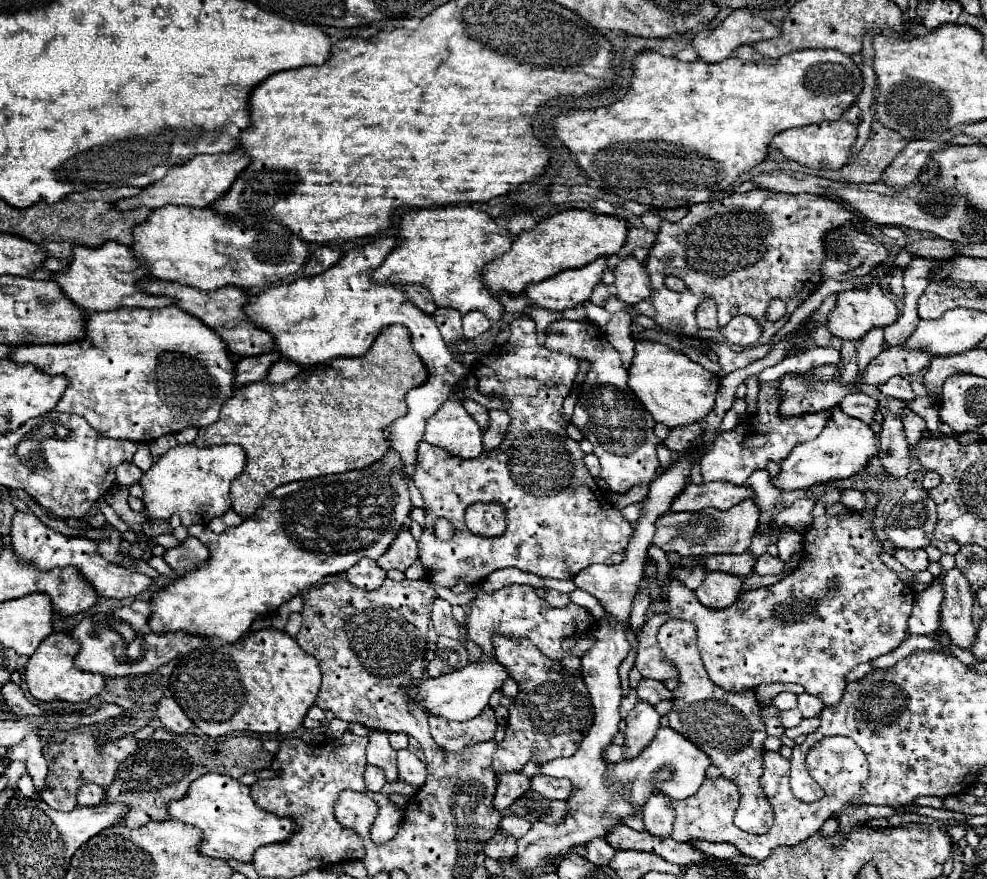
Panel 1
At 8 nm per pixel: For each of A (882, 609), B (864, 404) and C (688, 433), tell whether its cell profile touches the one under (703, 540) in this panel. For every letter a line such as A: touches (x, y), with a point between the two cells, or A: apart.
A: touches (675, 552)
B: apart
C: apart

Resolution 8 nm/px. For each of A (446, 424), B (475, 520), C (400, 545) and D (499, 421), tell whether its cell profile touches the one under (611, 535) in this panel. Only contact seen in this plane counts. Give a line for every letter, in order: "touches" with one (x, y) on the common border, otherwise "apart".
A: touches (448, 451)
B: touches (481, 535)
C: touches (417, 549)
D: touches (503, 437)

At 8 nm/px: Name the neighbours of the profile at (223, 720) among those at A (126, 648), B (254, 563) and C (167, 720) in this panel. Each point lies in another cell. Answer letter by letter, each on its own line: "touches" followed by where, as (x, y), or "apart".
A: touches (193, 649)
B: touches (224, 642)
C: touches (182, 710)

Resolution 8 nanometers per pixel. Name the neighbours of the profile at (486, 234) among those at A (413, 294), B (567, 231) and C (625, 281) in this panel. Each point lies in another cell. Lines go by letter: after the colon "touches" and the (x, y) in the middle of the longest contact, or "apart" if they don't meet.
A: touches (426, 289)
B: touches (487, 266)
C: apart

